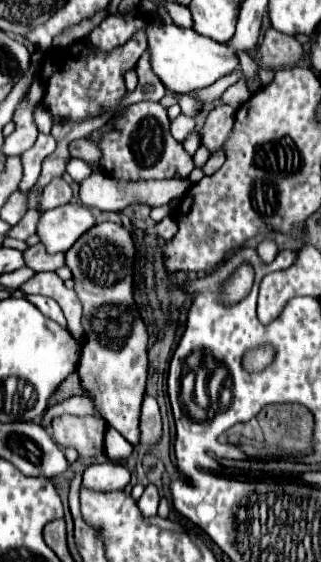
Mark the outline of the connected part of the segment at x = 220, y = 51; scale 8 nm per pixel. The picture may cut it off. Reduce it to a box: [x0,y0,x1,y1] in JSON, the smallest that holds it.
[143,21,239,93]

